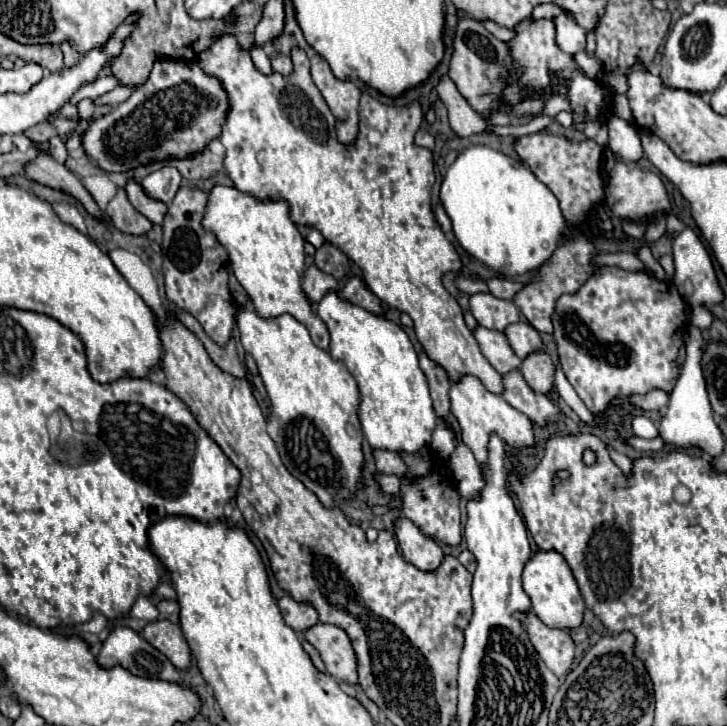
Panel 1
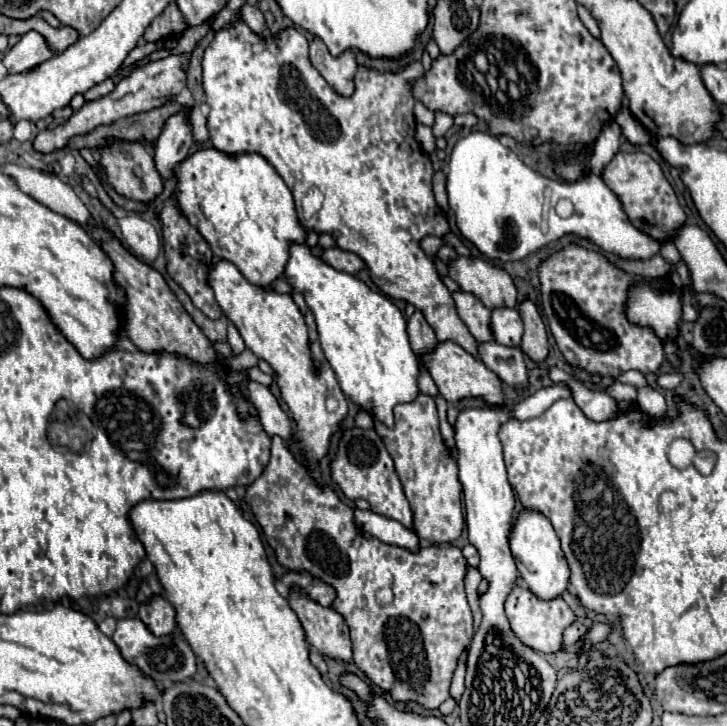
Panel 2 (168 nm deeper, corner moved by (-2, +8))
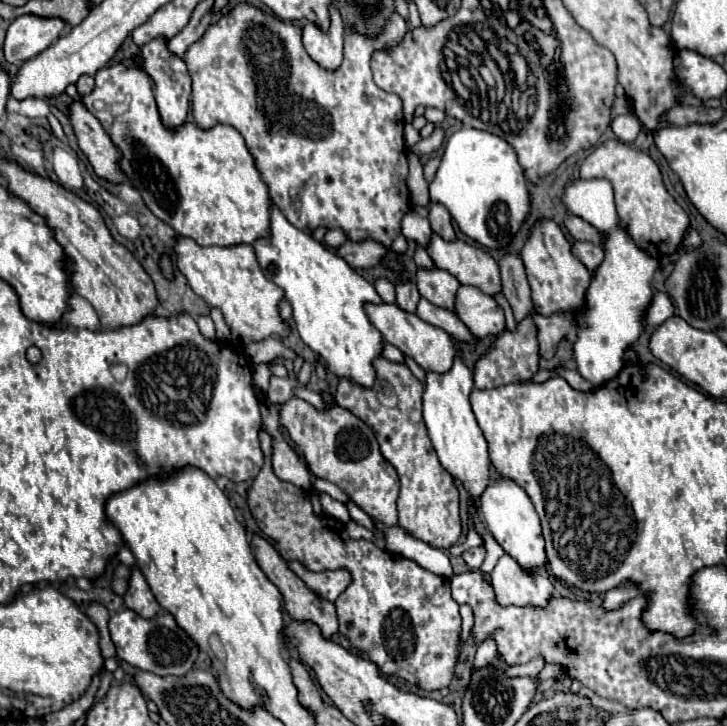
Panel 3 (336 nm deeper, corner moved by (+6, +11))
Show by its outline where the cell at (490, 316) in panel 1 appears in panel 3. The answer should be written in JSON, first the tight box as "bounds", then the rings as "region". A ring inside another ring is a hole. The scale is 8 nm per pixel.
{"bounds":[426,233,502,295],"region":[[[434,233],[426,251],[434,265],[452,273],[460,285],[476,287],[488,295],[498,295],[502,291],[500,267],[480,247],[472,247],[464,241],[448,243]]]}

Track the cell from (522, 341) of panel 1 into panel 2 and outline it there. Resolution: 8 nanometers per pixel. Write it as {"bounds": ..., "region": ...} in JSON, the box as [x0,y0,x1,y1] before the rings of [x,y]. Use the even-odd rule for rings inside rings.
{"bounds":[490,308,524,346],"region":[[[494,308],[490,314],[490,328],[492,338],[504,346],[518,346],[524,332],[524,324],[516,308]]]}

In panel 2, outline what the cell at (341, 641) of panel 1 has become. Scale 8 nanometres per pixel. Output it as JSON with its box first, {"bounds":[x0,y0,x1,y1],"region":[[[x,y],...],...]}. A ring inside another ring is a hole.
{"bounds":[288,586,352,662],"region":[[[292,586],[288,590],[288,602],[290,608],[298,614],[304,630],[306,630],[306,640],[324,656],[336,658],[336,660],[344,660],[350,662],[352,660],[352,644],[350,644],[350,636],[348,636],[348,626],[344,622],[344,618],[334,610],[334,608],[324,608],[320,604],[316,604],[314,600],[310,600],[308,596],[304,596],[300,592],[300,588]]]}

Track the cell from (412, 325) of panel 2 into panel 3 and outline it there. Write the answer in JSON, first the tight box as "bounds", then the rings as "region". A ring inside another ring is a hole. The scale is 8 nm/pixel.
{"bounds":[396,281,420,313],"region":[[[406,281],[406,283],[396,285],[396,303],[400,309],[404,309],[406,313],[416,313],[418,301],[420,301],[420,293],[418,293],[416,283]]]}

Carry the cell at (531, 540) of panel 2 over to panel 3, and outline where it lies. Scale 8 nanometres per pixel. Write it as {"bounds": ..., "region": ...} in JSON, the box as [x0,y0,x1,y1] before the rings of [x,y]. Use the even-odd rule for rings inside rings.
{"bounds":[480,479,546,573],"region":[[[500,479],[500,481],[492,483],[484,491],[484,497],[480,499],[480,511],[482,511],[488,531],[494,535],[498,545],[512,559],[516,559],[516,563],[526,573],[534,573],[534,571],[546,567],[546,545],[544,545],[544,537],[542,537],[540,519],[538,519],[538,513],[532,505],[530,497],[526,495],[526,491],[522,487],[518,487],[514,481],[508,481],[508,479]]]}

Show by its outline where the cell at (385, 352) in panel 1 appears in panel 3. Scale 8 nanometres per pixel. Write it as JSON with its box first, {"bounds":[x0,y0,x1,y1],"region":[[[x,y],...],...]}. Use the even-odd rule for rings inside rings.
{"bounds":[254,205,384,389],"region":[[[272,205],[270,221],[272,235],[258,239],[254,251],[262,273],[284,289],[284,297],[294,309],[294,321],[302,341],[324,359],[328,371],[338,379],[348,379],[354,385],[370,389],[376,381],[372,363],[382,355],[384,335],[368,319],[366,303],[380,305],[380,295],[374,285],[350,269],[332,249],[288,223],[276,205]]]}

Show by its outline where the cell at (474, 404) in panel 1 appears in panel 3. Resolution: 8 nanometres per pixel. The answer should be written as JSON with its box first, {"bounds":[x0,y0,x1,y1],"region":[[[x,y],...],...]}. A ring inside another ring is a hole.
{"bounds":[366,303,460,373],"region":[[[388,303],[366,305],[366,311],[374,327],[384,335],[384,339],[396,345],[406,357],[412,357],[428,373],[446,373],[448,369],[452,369],[454,359],[460,357],[460,351],[456,349],[454,341],[446,331],[422,321],[418,315],[404,313],[398,305],[388,305]]]}

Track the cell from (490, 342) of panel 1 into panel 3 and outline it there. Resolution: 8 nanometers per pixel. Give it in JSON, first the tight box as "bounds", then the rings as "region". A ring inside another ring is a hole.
{"bounds":[416,269,460,313],"region":[[[418,269],[416,285],[424,299],[428,299],[430,303],[434,303],[446,311],[456,313],[456,291],[458,291],[460,283],[448,271]]]}

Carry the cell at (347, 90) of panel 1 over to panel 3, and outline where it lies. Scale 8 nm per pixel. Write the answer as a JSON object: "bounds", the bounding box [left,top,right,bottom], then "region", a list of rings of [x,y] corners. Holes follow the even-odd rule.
{"bounds":[302,7,344,71],"region":[[[332,7],[330,29],[328,33],[320,31],[316,25],[306,23],[302,31],[302,43],[306,53],[324,69],[336,71],[342,65],[342,47],[344,47],[344,23],[336,7]]]}

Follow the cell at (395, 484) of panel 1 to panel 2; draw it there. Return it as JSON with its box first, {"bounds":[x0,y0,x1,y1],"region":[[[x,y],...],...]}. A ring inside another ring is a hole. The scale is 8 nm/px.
{"bounds":[330,426,412,528],"region":[[[356,426],[356,428],[342,432],[336,456],[330,462],[330,476],[340,486],[340,490],[344,492],[346,498],[350,498],[350,500],[364,498],[364,500],[368,500],[372,512],[394,518],[394,520],[402,522],[406,528],[412,528],[412,510],[404,496],[394,462],[386,450],[382,438],[376,434],[374,428],[362,430]]]}

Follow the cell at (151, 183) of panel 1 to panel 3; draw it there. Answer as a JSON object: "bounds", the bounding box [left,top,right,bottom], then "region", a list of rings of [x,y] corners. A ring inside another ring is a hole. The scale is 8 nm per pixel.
{"bounds":[140,37,192,129],"region":[[[158,37],[158,39],[150,41],[150,43],[146,43],[144,47],[140,47],[140,55],[144,59],[146,73],[154,81],[154,95],[156,95],[156,103],[158,103],[162,123],[168,129],[182,127],[186,123],[190,93],[192,93],[192,79],[190,79],[190,73],[186,69],[186,63],[166,49],[166,39],[164,37]]]}

